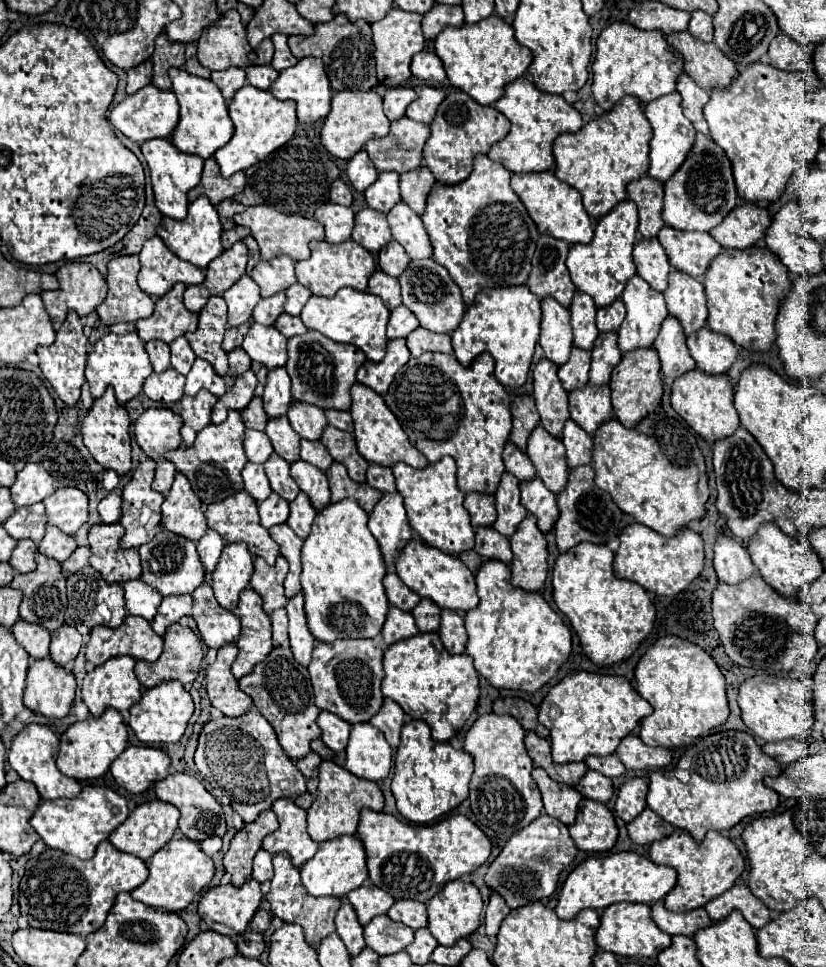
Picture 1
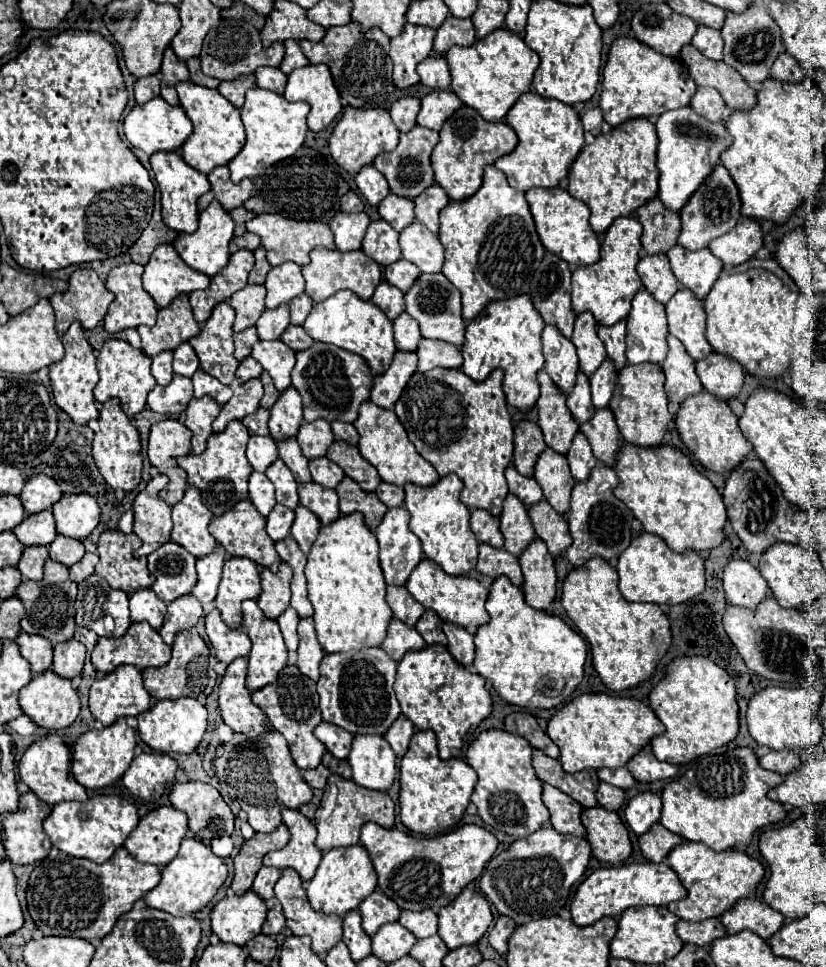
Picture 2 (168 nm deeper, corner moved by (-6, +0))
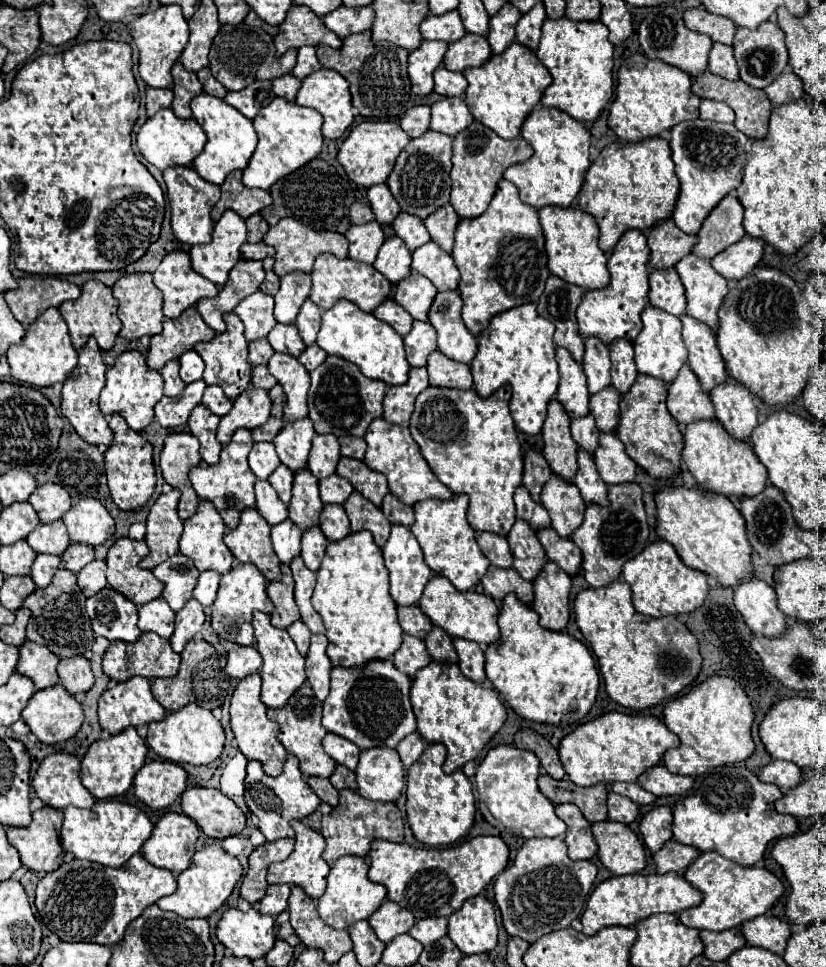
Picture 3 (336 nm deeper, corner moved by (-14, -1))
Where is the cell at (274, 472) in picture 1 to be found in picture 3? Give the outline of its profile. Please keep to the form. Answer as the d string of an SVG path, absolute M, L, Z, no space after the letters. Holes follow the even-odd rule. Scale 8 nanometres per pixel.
M280 464L272 474L270 474L270 478L268 478L268 482L272 484L272 488L278 492L278 498L284 502L284 504L288 504L290 502L290 492L292 492L292 480L294 480L294 474L292 474L292 470L288 468L288 466L284 466L284 464Z

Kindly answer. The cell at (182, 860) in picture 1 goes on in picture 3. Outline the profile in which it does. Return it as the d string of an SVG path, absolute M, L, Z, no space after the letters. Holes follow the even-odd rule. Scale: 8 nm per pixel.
M216 842L202 846L190 866L180 872L178 876L178 890L172 896L164 896L160 898L156 904L162 910L170 910L176 912L182 918L208 918L212 912L216 912L232 894L232 890L236 888L238 880L242 876L242 866L238 862L238 858L230 856L228 852L224 852L224 848Z

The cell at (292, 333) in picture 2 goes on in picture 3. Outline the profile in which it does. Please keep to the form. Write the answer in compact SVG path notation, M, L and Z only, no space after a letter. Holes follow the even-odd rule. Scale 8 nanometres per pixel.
M314 344L314 346L308 346L298 360L304 364L304 368L306 368L308 372L312 372L312 368L318 368L318 366L326 360L326 356L328 356L328 354Z

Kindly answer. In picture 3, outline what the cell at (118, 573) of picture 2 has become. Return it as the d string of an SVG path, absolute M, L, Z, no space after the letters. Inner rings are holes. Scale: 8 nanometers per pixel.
M120 538L108 550L106 556L106 578L112 590L126 596L136 606L156 600L162 594L162 582L150 572L142 570L138 564L148 556L148 546L144 540Z

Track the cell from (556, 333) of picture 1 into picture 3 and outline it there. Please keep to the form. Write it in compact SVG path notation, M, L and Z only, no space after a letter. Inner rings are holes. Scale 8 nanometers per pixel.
M556 348L556 362L560 366L560 386L558 386L556 400L564 406L570 418L588 416L590 394L586 388L586 376L582 366L574 362L570 352L566 352L564 348Z

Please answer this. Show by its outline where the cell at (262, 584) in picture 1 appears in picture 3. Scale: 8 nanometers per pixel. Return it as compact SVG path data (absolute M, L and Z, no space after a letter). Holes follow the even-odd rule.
M282 566L282 580L270 582L266 594L274 604L272 624L276 628L288 628L292 622L300 618L300 612L296 612L296 602L294 602L294 580L288 566Z

